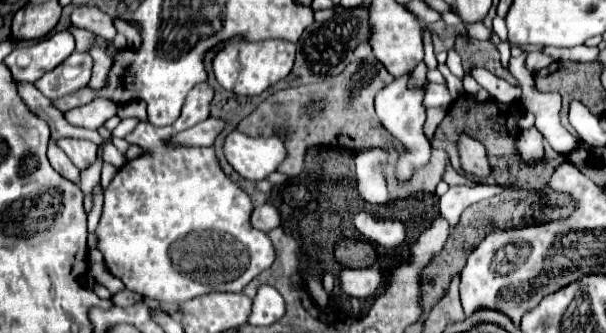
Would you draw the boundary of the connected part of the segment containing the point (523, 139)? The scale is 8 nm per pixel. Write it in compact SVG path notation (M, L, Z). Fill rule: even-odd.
M525 129L517 137L517 151L527 165L543 159L543 135L537 129Z

